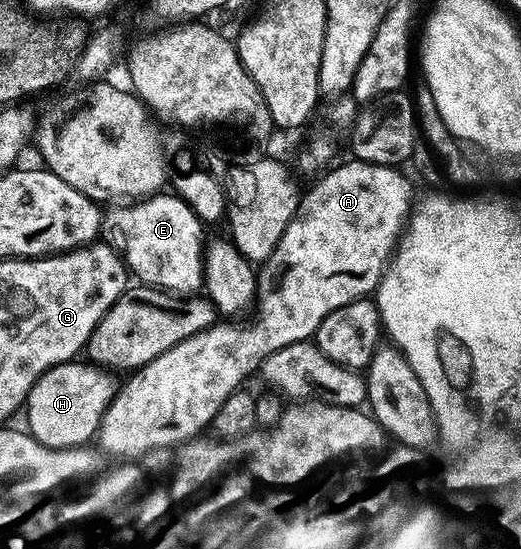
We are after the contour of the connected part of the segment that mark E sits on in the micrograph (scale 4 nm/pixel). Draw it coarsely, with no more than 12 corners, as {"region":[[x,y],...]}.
{"region":[[176,194],[104,213],[104,239],[142,285],[203,284],[203,222]]}

